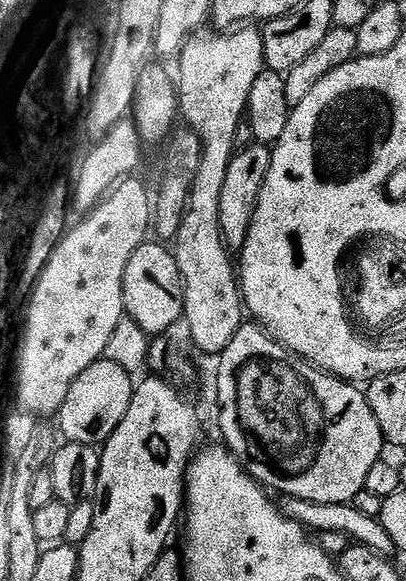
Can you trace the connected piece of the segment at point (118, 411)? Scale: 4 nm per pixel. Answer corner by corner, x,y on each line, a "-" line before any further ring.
102,358
101,361
91,364
91,368
87,368
87,372
83,372
79,380
75,380
75,384
71,384
67,400
63,400
63,408
55,416
60,437
65,442
100,447
111,436
111,432
119,428
119,420
127,416
127,408
131,408
134,385
134,375
119,368
119,364
111,364
111,360

